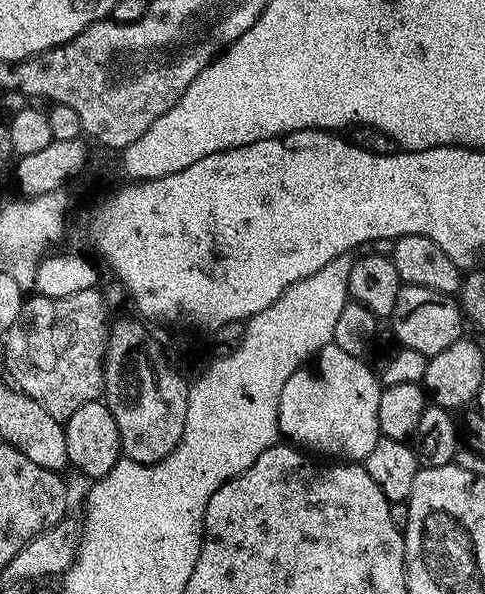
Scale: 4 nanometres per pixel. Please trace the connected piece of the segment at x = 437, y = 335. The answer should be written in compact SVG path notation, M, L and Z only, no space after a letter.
M401 285L398 300L394 300L390 325L391 337L400 346L414 348L414 352L422 352L430 359L461 338L465 333L466 319L453 295L432 288Z

